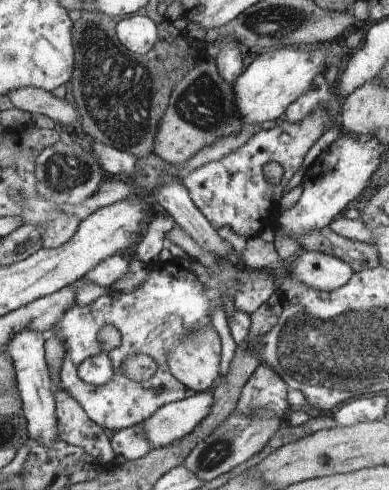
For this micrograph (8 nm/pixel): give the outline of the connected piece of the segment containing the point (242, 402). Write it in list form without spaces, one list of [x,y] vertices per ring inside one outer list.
[[[261,362],[255,370],[253,381],[243,385],[235,410],[242,416],[250,416],[260,407],[269,407],[278,418],[285,418],[290,409],[288,390],[284,380]]]

